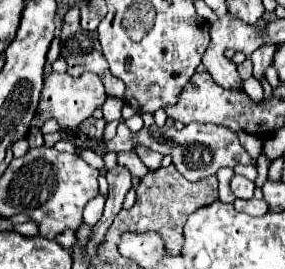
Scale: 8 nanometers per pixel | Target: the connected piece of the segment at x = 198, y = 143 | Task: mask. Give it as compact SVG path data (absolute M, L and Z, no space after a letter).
M143 113L141 115L145 125L141 131L133 133L129 131L129 127L121 121L119 127L117 127L117 135L115 139L109 139L109 141L103 141L103 139L95 139L95 137L89 137L85 135L79 127L77 129L61 129L59 131L59 137L61 139L67 139L71 141L75 147L97 147L101 145L105 153L109 151L115 151L115 153L121 153L121 151L135 151L135 145L145 145L153 151L159 151L161 155L171 155L173 157L173 163L177 165L179 173L187 179L187 181L199 181L199 179L205 179L209 175L215 175L221 167L235 167L239 163L243 165L257 165L257 161L245 151L245 147L239 143L239 137L237 133L229 131L229 129L223 129L221 125L201 125L201 123L189 123L185 125L181 131L175 131L175 127L155 127L155 121L153 121L153 115L151 113Z

